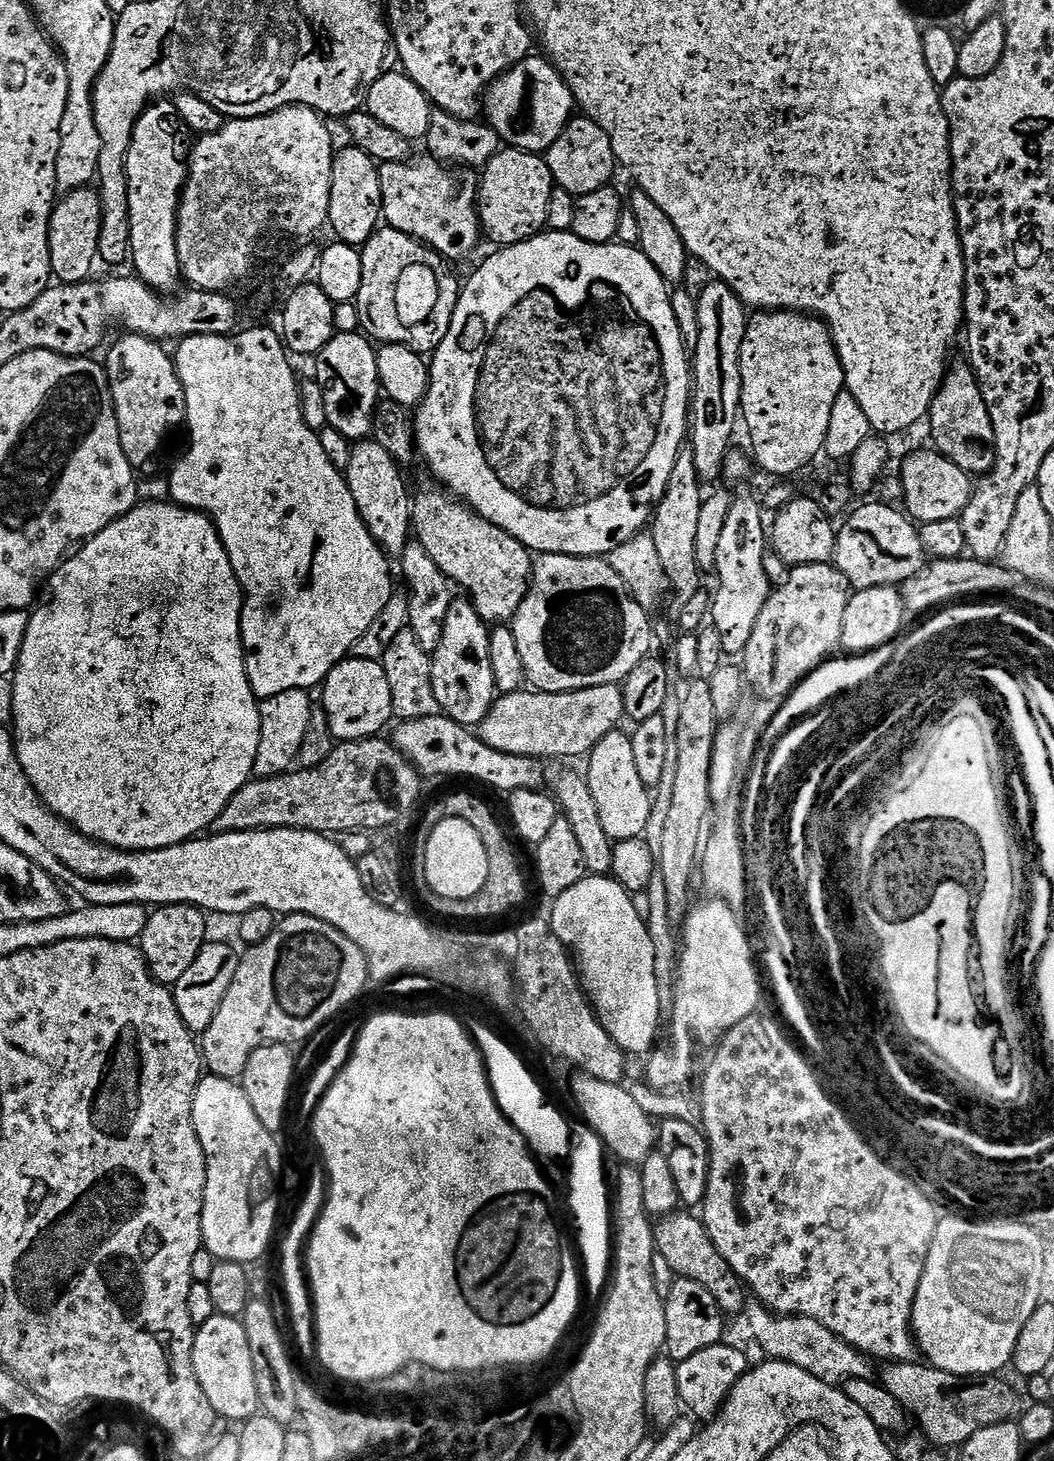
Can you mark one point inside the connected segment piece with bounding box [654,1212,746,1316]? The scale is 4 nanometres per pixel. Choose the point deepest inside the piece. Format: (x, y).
(682, 1242)

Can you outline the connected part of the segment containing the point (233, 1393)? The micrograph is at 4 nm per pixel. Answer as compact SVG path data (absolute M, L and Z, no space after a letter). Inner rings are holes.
M215 1314L195 1329L192 1338L192 1374L202 1390L204 1401L217 1417L248 1420L258 1412L260 1400L255 1390L251 1350L237 1317Z

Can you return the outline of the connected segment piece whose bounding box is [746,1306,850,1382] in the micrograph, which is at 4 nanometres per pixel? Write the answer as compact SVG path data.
M760 1306L749 1307L746 1317L752 1323L752 1332L760 1343L760 1348L773 1360L785 1360L788 1364L798 1366L806 1370L812 1376L825 1382L836 1382L840 1372L836 1369L835 1356L844 1356L850 1352L849 1345L839 1340L833 1332L826 1330L824 1326L813 1320L803 1318L781 1318L773 1314L767 1308Z

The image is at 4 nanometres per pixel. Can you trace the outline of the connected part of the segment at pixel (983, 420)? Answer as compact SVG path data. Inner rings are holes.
M967 363L956 364L947 369L940 388L932 399L932 405L926 417L926 424L932 427L932 440L935 451L945 456L954 466L969 474L988 474L996 457L992 447L992 423L988 420L988 411L980 399L980 389L974 379L974 373Z

